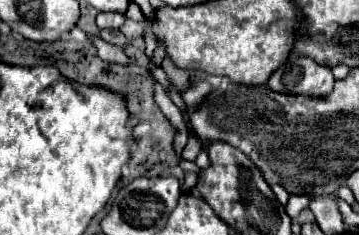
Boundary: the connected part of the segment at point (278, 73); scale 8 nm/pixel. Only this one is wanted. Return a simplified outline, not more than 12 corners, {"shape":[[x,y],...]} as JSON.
{"shape":[[292,55],[266,83],[272,91],[328,95],[330,67]]}

